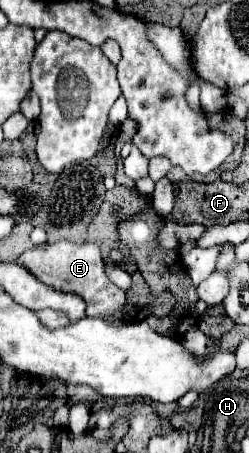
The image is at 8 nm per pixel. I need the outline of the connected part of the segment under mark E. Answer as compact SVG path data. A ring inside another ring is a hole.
M58 241L54 245L48 245L46 249L36 247L32 251L26 251L24 255L20 255L18 265L26 265L30 269L30 273L36 275L38 279L42 279L42 283L46 283L48 287L80 295L88 305L86 307L88 317L100 317L110 323L124 323L126 293L122 289L118 289L104 273L102 255L100 255L98 245L94 245L94 243L76 245L70 241Z

